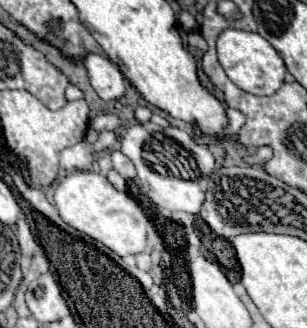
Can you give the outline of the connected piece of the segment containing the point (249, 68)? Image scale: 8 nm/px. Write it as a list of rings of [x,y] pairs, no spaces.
[[[225,29],[217,39],[217,57],[221,67],[225,69],[227,77],[243,91],[253,95],[273,95],[285,77],[285,63],[281,55],[259,35],[251,31],[239,29]]]

